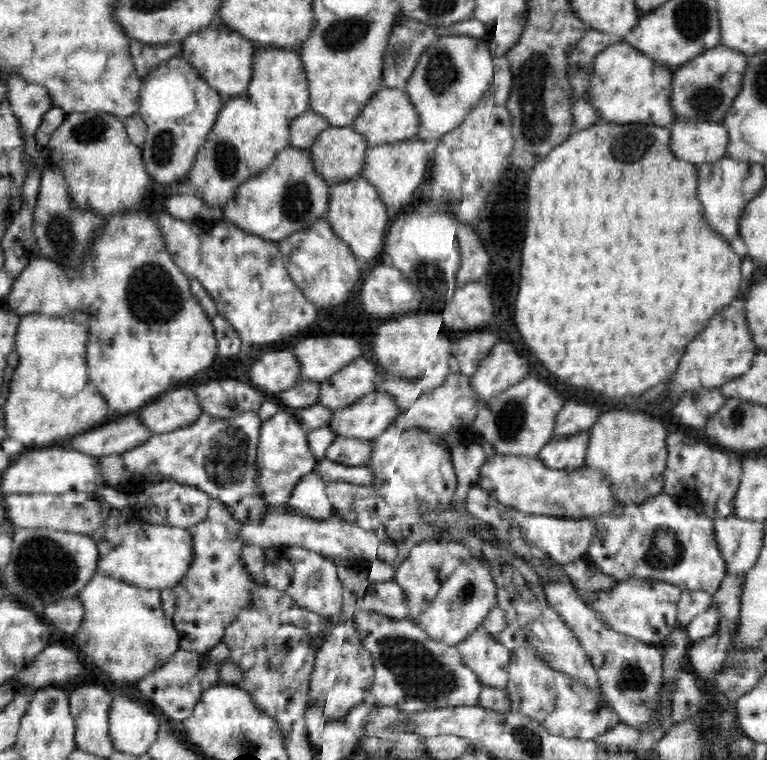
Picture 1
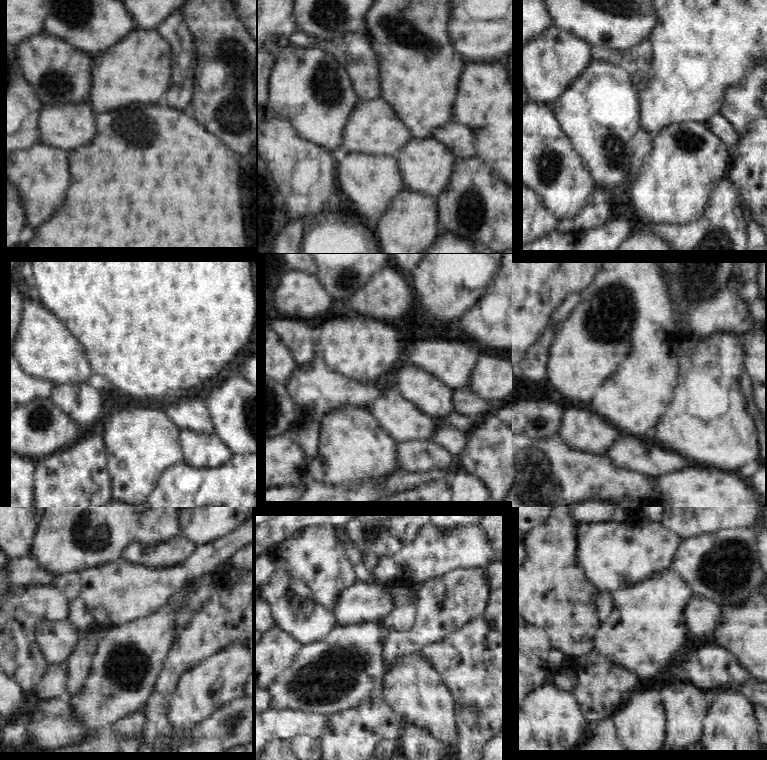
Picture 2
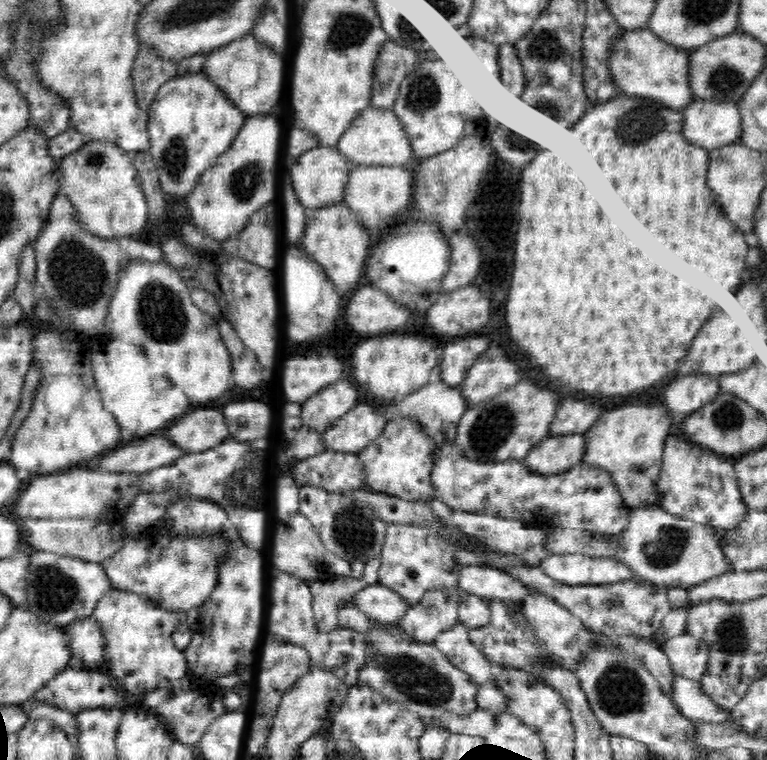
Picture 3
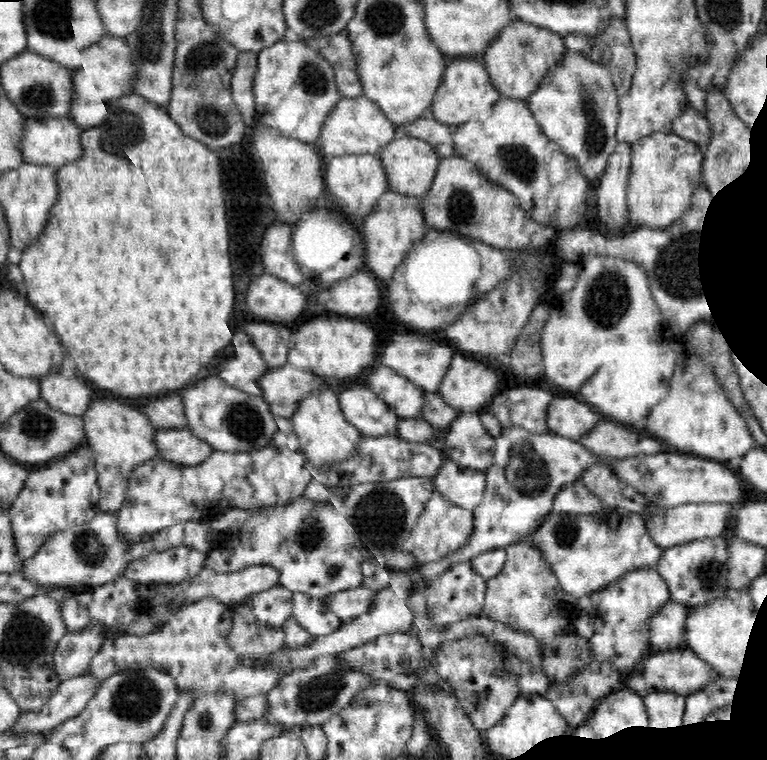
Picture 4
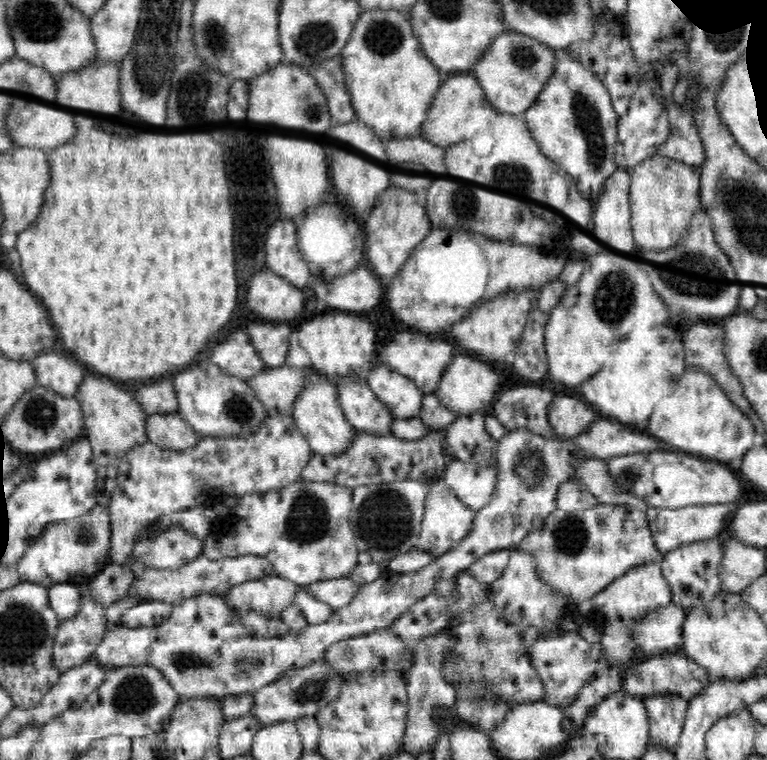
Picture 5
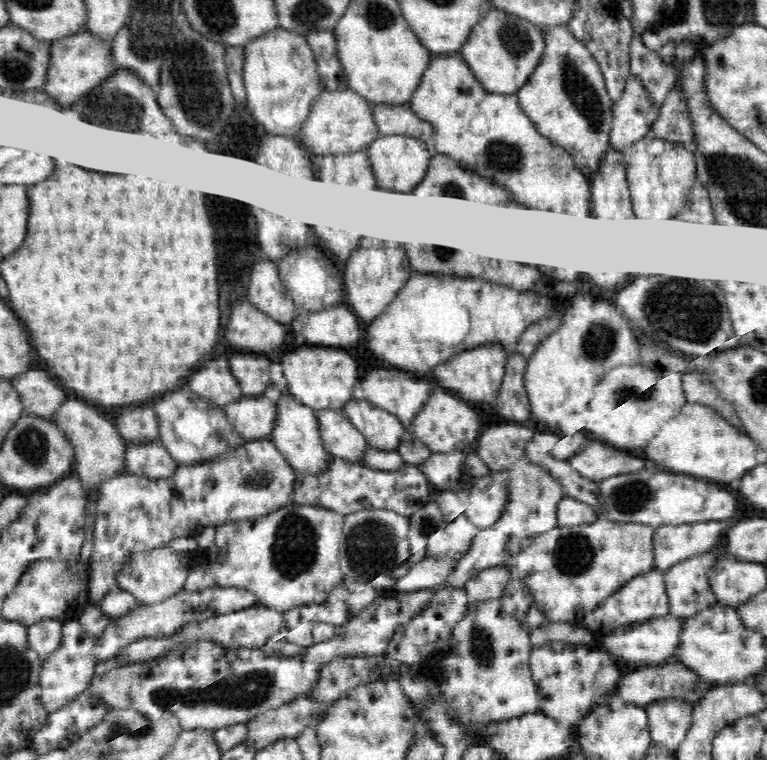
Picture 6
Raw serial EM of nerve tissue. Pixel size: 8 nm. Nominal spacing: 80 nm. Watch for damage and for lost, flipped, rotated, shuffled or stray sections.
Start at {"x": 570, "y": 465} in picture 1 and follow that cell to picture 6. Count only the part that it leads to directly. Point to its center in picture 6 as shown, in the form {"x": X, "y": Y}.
{"x": 152, "y": 459}

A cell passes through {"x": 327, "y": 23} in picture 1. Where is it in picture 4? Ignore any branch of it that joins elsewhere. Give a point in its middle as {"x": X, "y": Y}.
{"x": 398, "y": 66}

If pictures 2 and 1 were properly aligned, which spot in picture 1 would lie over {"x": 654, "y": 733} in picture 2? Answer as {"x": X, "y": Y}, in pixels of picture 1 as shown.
{"x": 122, "y": 734}

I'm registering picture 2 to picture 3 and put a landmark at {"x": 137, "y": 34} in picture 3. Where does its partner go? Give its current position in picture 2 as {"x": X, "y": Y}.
{"x": 646, "y": 19}

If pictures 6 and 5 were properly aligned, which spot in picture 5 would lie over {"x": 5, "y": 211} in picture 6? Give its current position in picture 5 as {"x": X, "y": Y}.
{"x": 18, "y": 183}

